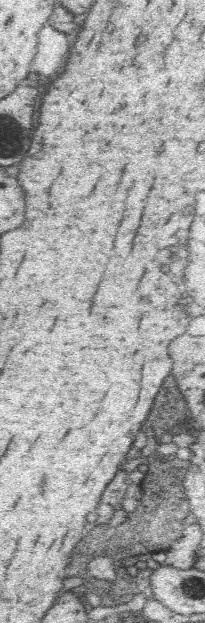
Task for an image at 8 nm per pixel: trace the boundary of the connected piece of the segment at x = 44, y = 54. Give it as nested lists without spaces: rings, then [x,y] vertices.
[[[44,26],[38,32],[38,52],[34,56],[34,72],[42,76],[54,76],[66,62],[68,38],[52,26]]]

